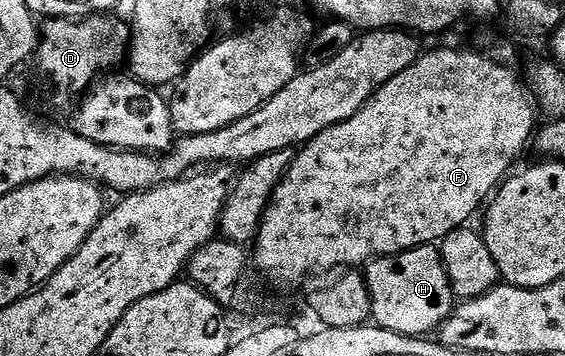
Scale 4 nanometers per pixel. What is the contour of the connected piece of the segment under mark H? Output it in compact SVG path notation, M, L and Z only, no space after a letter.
M422 245L393 257L377 257L366 266L365 276L371 296L374 324L406 337L422 338L447 322L457 305L449 283L442 252L435 245Z

